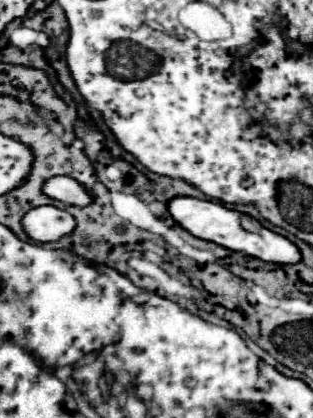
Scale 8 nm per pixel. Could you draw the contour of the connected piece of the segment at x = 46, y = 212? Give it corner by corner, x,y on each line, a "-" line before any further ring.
44,205
30,209
30,213
26,213
26,217
22,219
22,225
34,241
48,243
72,235
76,221
68,211
54,205

